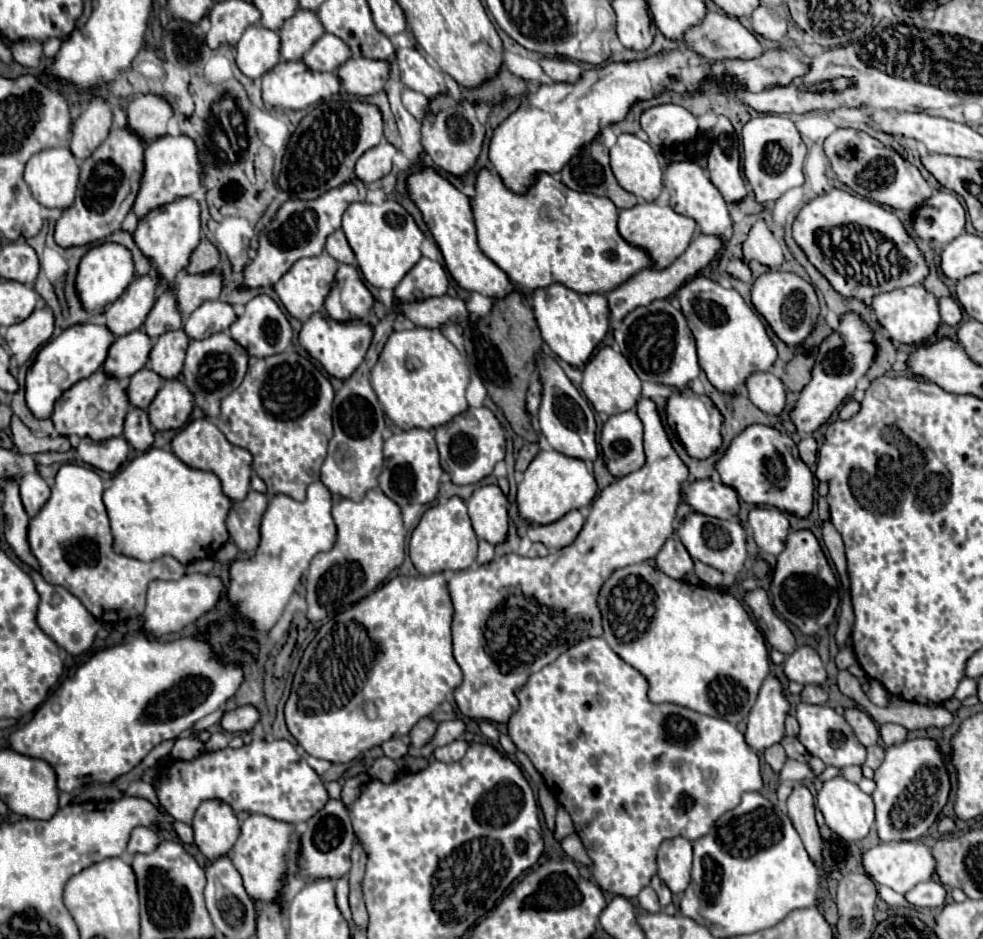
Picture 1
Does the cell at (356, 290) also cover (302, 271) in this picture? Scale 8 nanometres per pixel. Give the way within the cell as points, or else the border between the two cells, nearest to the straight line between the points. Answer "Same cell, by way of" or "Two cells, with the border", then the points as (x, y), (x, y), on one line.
Two cells, with the border (324, 311), (324, 301), (325, 298), (328, 296), (328, 293), (330, 292), (331, 286), (333, 285), (334, 277), (339, 267), (338, 263)

